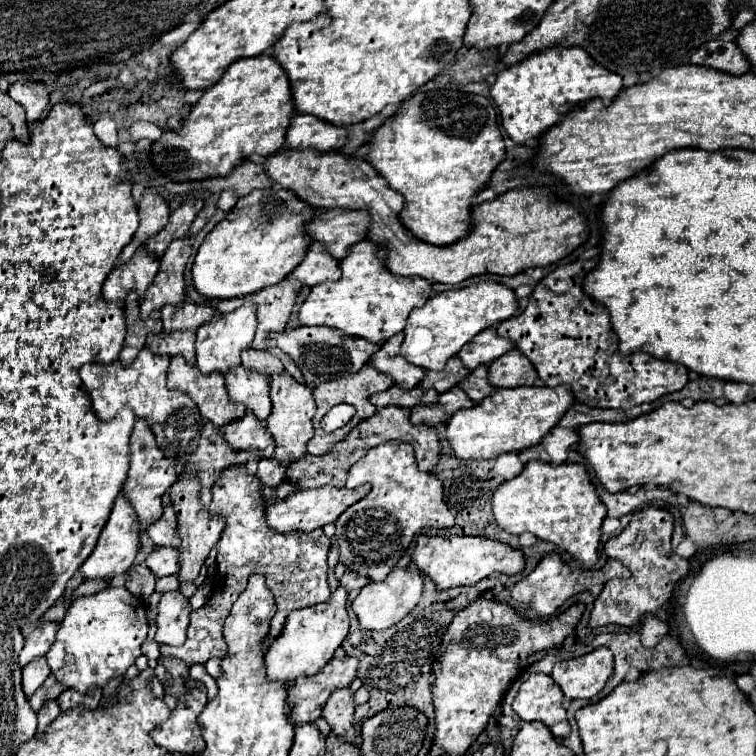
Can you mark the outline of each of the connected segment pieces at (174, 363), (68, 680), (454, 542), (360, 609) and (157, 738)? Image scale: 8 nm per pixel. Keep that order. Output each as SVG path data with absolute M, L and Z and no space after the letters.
M174 355L170 361L170 369L168 369L168 387L170 389L182 389L186 391L198 405L200 413L204 419L212 421L214 425L222 427L234 419L240 419L246 415L246 407L242 403L234 403L228 397L226 385L224 385L224 375L202 375L198 371L196 365L188 365L186 359L182 359L182 355Z
M108 587L100 593L88 595L88 597L78 597L72 601L72 605L66 611L64 621L60 623L56 641L52 649L46 653L48 665L52 669L52 675L60 681L66 683L70 689L76 689L80 693L90 691L92 687L104 687L112 677L124 675L130 665L140 655L140 645L148 635L148 621L146 621L146 605L142 599L134 597L126 587Z
M420 535L417 538L412 561L416 567L430 577L436 587L450 589L450 587L464 587L464 585L474 585L486 577L498 577L502 573L514 575L524 569L524 553L520 551L520 569L518 569L518 549L486 539L486 537L468 537L468 535L452 535L452 537L430 537L430 535Z
M410 565L408 569L394 567L388 579L380 583L372 581L366 587L362 587L360 595L352 601L352 611L356 613L362 629L374 629L374 631L388 629L390 625L396 625L398 621L402 621L416 607L422 595L422 589L424 589L424 577L414 565Z
M186 679L190 683L190 691L186 693L186 699L180 699L162 725L158 725L150 736L156 745L164 747L170 753L182 753L182 755L200 755L204 751L204 739L202 731L198 727L198 715L206 707L206 687L200 681Z

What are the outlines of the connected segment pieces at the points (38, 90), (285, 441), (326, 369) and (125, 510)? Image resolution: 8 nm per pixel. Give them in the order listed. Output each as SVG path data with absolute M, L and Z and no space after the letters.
M16 81L8 87L8 95L16 103L24 105L26 117L30 123L38 121L48 105L48 91L44 83L38 83L38 81Z
M280 373L280 375L272 375L270 377L270 397L272 397L272 413L266 419L266 427L268 431L274 435L276 441L276 453L274 459L278 461L296 461L302 455L306 455L306 443L312 439L314 435L314 427L312 427L312 419L316 413L316 403L312 397L312 389L298 383L292 375L288 373Z
M330 327L286 329L282 333L274 333L270 341L298 363L310 387L320 385L322 381L332 381L358 373L378 351L378 347L382 347L382 343L366 343L366 339L350 339L348 335L342 335L340 331L334 331Z
M118 495L92 555L80 567L80 571L84 573L84 579L112 579L116 575L126 573L140 549L140 533L142 533L142 527L138 527L138 517L134 507L130 507L130 501L124 495Z

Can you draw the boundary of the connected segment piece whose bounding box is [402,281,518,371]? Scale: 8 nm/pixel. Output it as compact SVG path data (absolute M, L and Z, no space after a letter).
M476 283L464 289L454 289L432 297L424 307L414 309L406 323L406 339L402 343L402 355L422 367L442 371L446 361L454 357L474 335L480 331L514 317L518 311L518 297L502 283Z

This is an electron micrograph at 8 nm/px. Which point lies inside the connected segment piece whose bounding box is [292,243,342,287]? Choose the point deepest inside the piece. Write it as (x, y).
(317, 267)

